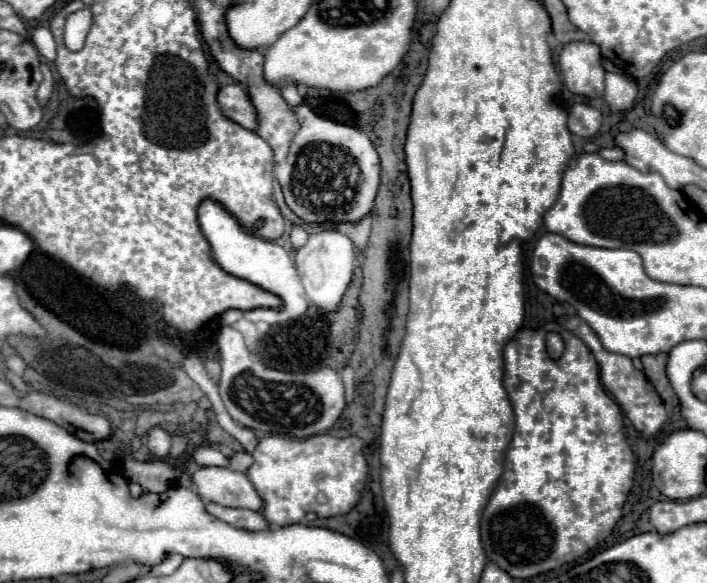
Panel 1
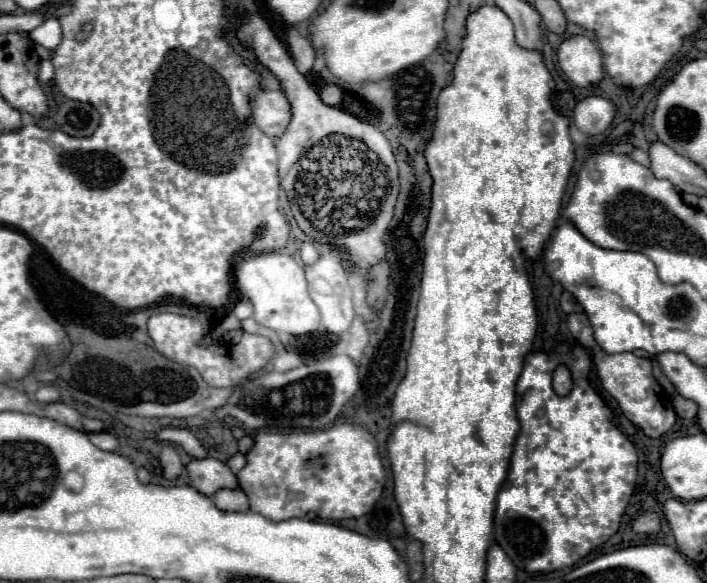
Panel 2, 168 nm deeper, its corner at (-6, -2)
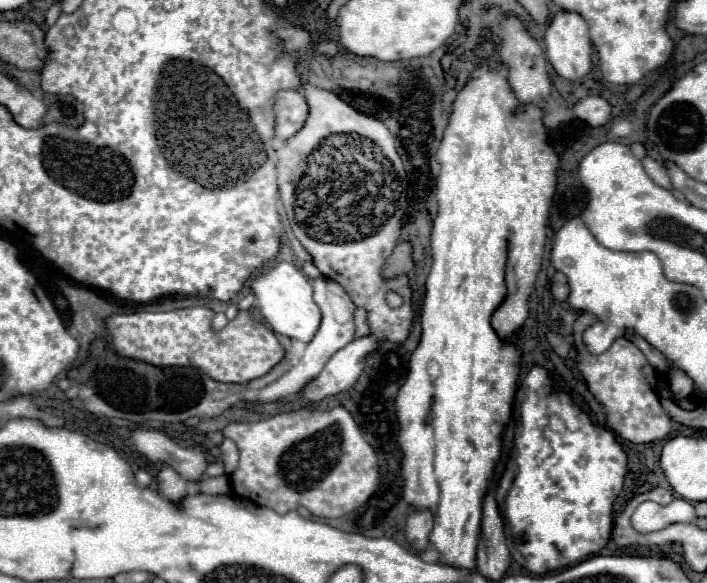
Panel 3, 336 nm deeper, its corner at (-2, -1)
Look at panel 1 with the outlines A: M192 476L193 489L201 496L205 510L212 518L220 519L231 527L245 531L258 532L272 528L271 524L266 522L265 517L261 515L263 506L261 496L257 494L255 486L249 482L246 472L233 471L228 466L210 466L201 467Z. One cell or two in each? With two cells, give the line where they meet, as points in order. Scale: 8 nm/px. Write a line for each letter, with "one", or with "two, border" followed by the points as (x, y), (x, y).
A: two, border (204, 502), (212, 501), (222, 506), (249, 508), (260, 512)

